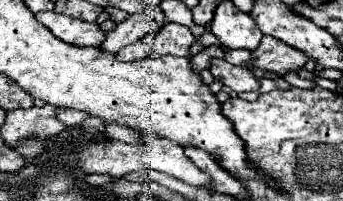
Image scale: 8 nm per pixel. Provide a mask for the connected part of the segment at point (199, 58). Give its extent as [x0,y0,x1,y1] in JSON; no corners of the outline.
[191,47,225,73]

